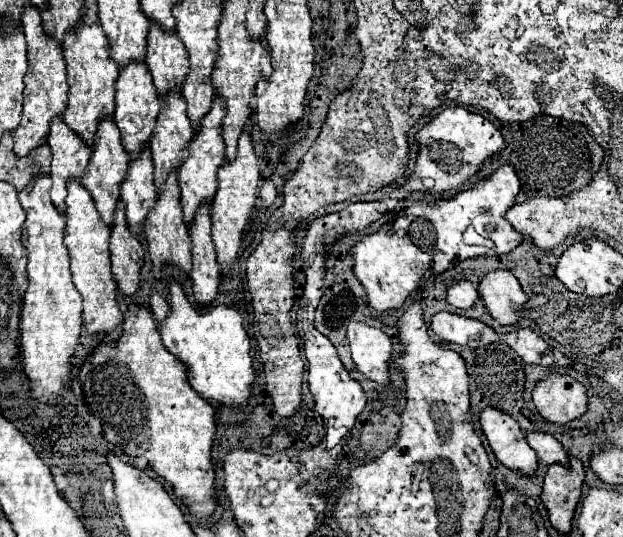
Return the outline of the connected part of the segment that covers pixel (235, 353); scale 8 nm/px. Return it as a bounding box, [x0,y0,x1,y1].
[160,282,254,408]

